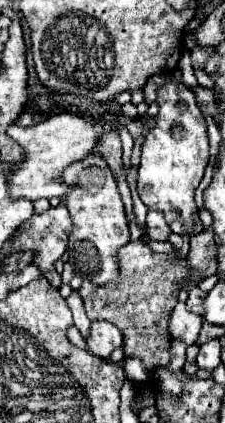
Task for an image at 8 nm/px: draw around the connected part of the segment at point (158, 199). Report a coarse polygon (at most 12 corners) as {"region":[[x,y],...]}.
{"region":[[173,77],[141,147],[137,191],[173,233],[203,227],[209,163],[193,91]]}

